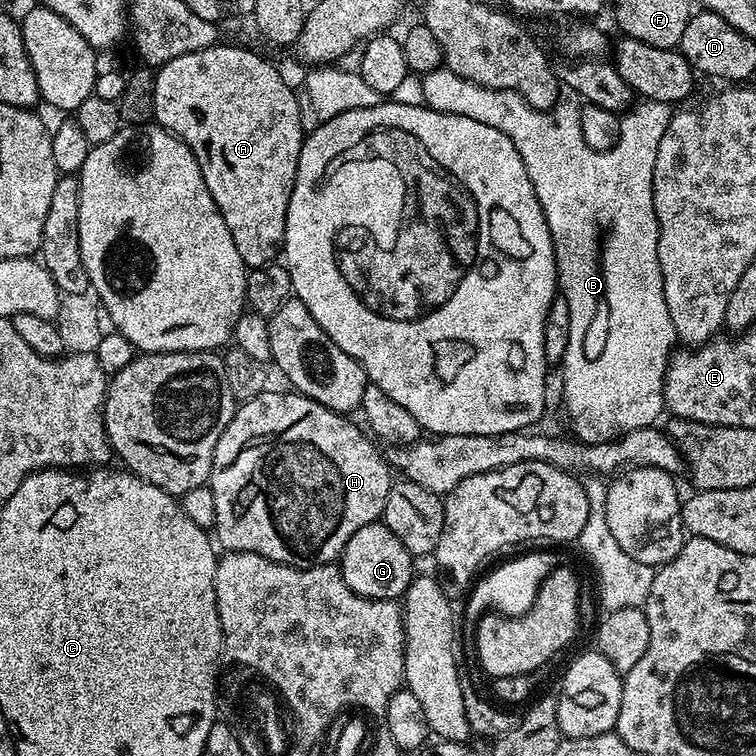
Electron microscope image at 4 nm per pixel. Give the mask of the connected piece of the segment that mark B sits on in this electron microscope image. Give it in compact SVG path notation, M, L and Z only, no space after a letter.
M443 66L436 68L433 72L423 73L422 87L427 107L446 114L458 114L466 118L474 118L478 122L485 123L486 126L501 130L522 154L531 185L534 186L535 196L542 206L547 225L550 226L551 240L556 247L556 274L560 295L566 298L566 306L570 306L570 342L566 346L562 369L564 368L564 408L568 411L569 418L577 424L576 432L574 432L575 439L585 442L615 440L617 436L624 436L626 433L639 428L653 427L657 423L656 419L662 414L665 415L666 412L664 375L668 369L668 357L672 355L678 344L674 322L670 322L670 314L666 310L666 298L662 290L662 274L657 250L660 227L653 202L653 172L658 142L662 140L662 134L665 133L666 126L669 125L674 111L673 107L666 103L658 103L656 100L644 100L640 102L640 105L638 105L639 103L633 105L619 119L620 128L617 144L608 151L594 151L584 141L580 110L577 107L559 104L551 110L532 108L517 92L506 91L501 88L483 88L481 84L463 80L458 74L454 74L454 70Z

